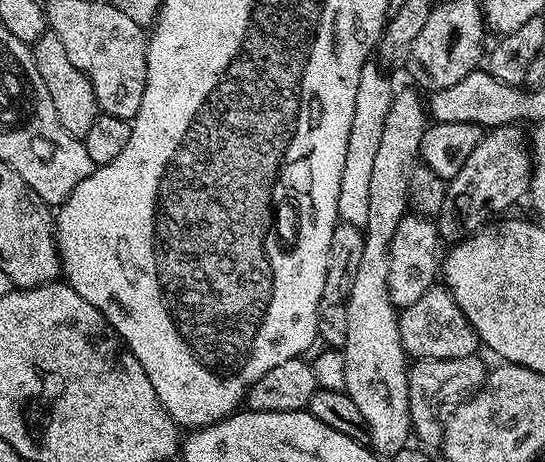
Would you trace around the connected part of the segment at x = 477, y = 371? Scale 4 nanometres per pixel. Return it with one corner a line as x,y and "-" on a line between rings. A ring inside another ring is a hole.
478,356
466,357
465,359
433,359
432,361
419,359
410,366
407,374
409,411
411,412
411,427
417,441
419,437
418,444
420,446
442,446
443,430
441,428
441,413
439,417
439,408
441,408
442,405
447,405
446,407
454,407
458,405
460,401
467,400
471,394
477,392
477,390
482,387
483,382
487,379
489,369
488,366
483,366
479,360
480,358

